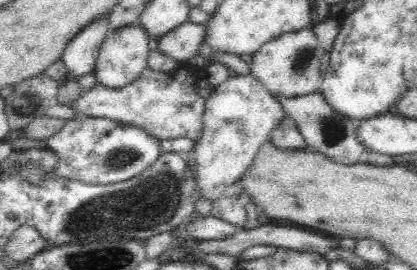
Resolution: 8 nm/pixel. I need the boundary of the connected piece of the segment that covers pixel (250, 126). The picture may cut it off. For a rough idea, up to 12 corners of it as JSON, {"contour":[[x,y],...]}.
{"contour":[[252,74],[214,86],[192,149],[219,198],[285,117]]}

